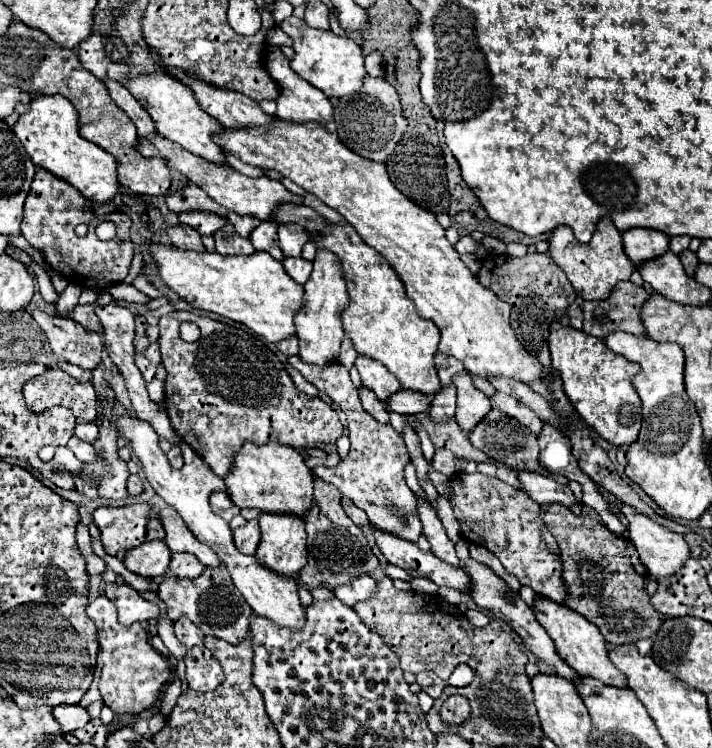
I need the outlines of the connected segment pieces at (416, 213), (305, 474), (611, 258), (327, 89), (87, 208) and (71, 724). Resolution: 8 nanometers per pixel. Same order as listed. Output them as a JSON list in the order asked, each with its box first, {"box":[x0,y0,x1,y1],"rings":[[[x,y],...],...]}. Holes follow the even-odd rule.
[{"box":[214,120,552,384],"rings":[[[276,120],[274,124],[264,126],[264,128],[240,128],[240,130],[226,128],[222,134],[218,134],[214,138],[214,142],[220,142],[220,146],[226,152],[234,154],[236,158],[240,158],[246,164],[280,172],[284,178],[290,178],[294,184],[298,184],[306,192],[318,196],[326,206],[340,212],[348,220],[348,224],[352,224],[356,228],[356,232],[368,246],[372,246],[378,254],[382,254],[388,262],[392,262],[392,268],[404,282],[406,294],[414,302],[416,312],[422,318],[428,318],[438,326],[438,330],[442,334],[438,350],[460,360],[470,374],[474,374],[478,378],[486,378],[486,380],[516,378],[518,382],[524,382],[524,384],[532,384],[536,380],[544,382],[546,378],[552,376],[550,372],[540,372],[540,362],[532,354],[528,354],[522,348],[522,344],[518,342],[518,338],[508,322],[510,306],[504,304],[500,298],[496,298],[496,294],[492,294],[492,290],[478,284],[474,274],[460,260],[460,254],[456,252],[456,248],[446,240],[446,234],[444,234],[446,230],[440,226],[436,216],[432,212],[416,206],[414,202],[410,202],[392,184],[384,164],[376,164],[376,162],[370,162],[368,158],[360,158],[358,154],[348,150],[338,140],[336,134],[326,132],[326,128],[322,128],[320,124],[298,126],[294,122]]]},{"box":[224,442,314,518],"rings":[[[246,442],[244,450],[236,454],[234,472],[224,482],[228,486],[228,494],[232,502],[238,508],[260,510],[268,514],[292,514],[304,518],[314,502],[312,468],[304,462],[300,452],[276,442],[264,446]]]},{"box":[550,218,634,300],"rings":[[[602,218],[596,226],[596,232],[588,244],[580,244],[576,236],[572,234],[570,226],[558,226],[552,236],[550,236],[550,256],[554,262],[564,270],[566,278],[582,296],[584,300],[604,300],[608,298],[610,290],[616,286],[620,280],[630,280],[630,274],[634,270],[634,262],[626,256],[622,248],[622,234],[620,230],[612,224],[610,218]]]},{"box":[280,16,368,98],"rings":[[[296,16],[286,18],[280,24],[280,28],[294,40],[294,46],[292,46],[294,58],[290,60],[292,70],[300,74],[308,84],[322,90],[328,98],[350,96],[350,94],[356,94],[364,86],[364,78],[368,76],[364,68],[364,54],[362,54],[362,48],[352,38],[338,36],[330,30],[324,32],[324,30],[310,28],[304,20]]]},{"box":[22,170,132,290],"rings":[[[36,170],[32,188],[24,204],[22,236],[44,256],[48,266],[62,274],[68,282],[76,282],[76,286],[90,290],[106,290],[112,284],[122,282],[128,276],[132,262],[130,226],[132,220],[128,214],[96,214],[94,204],[78,194],[74,186],[68,186],[68,182],[56,178],[54,174],[48,174],[48,170]],[[104,220],[112,220],[118,228],[118,234],[108,242],[100,242],[94,232],[94,228]],[[80,222],[88,224],[88,234],[82,238],[74,234],[74,228]]]},{"box":[52,704,90,732],"rings":[[[60,704],[60,706],[52,708],[52,714],[54,714],[56,722],[60,722],[64,732],[74,732],[76,728],[82,728],[90,722],[86,708],[80,704]]]}]

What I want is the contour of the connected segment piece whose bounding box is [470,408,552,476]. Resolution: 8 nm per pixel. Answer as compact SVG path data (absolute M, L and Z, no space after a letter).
M492 408L486 418L482 418L474 428L472 428L472 434L470 434L470 440L478 446L480 444L480 450L484 454L488 454L490 458L498 460L498 462L504 462L506 466L510 466L512 470L528 470L528 472L536 472L536 474L544 474L544 476L552 476L550 472L546 472L544 468L540 468L538 464L538 440L534 434L526 432L526 428L522 428L514 418L502 414L500 410Z

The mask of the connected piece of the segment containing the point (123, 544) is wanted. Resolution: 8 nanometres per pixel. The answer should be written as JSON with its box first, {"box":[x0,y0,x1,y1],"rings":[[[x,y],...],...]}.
{"box":[93,504,150,556],"rings":[[[130,504],[122,508],[102,506],[93,512],[95,525],[102,532],[106,554],[116,556],[118,550],[130,550],[146,540],[146,524],[150,518],[150,504]]]}

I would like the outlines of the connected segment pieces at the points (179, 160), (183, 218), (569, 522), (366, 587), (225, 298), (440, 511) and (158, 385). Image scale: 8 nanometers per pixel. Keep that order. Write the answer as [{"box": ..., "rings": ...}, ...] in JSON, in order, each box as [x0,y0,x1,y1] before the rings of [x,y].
[{"box":[138,136,300,222],"rings":[[[154,136],[154,138],[142,138],[138,144],[138,150],[142,156],[146,154],[154,154],[154,156],[162,156],[168,164],[168,168],[184,174],[190,182],[194,182],[196,186],[200,186],[214,202],[218,202],[220,206],[228,208],[230,212],[236,214],[250,214],[260,218],[262,222],[270,222],[274,212],[282,206],[282,204],[290,204],[292,208],[300,204],[300,200],[296,200],[296,196],[286,194],[288,190],[280,184],[280,180],[270,180],[268,176],[262,178],[246,178],[240,172],[236,172],[232,166],[218,166],[214,162],[208,162],[200,156],[190,154],[188,150],[184,150],[180,144],[164,138],[164,136]]]},{"box":[180,212,226,236],"rings":[[[180,212],[180,222],[192,226],[200,236],[210,236],[226,224],[226,218],[212,212]]]},{"box":[542,504,662,644],"rings":[[[550,504],[550,508],[546,512],[542,512],[542,520],[546,522],[548,530],[554,534],[554,538],[560,546],[560,558],[562,558],[562,566],[564,566],[562,576],[568,584],[568,598],[566,598],[568,606],[574,612],[582,614],[592,624],[596,624],[598,630],[602,632],[602,636],[610,644],[634,644],[642,638],[654,636],[656,630],[662,626],[662,616],[652,606],[650,594],[646,592],[648,570],[640,562],[640,558],[636,554],[636,546],[632,546],[632,542],[628,538],[614,534],[610,528],[600,524],[598,520],[586,518],[586,516],[576,516],[566,506],[560,506],[560,504]]]},{"box":[334,574,376,606],"rings":[[[362,574],[360,578],[352,580],[346,586],[338,586],[334,590],[334,594],[340,598],[340,602],[344,602],[346,606],[356,606],[356,602],[364,602],[368,598],[372,598],[372,594],[376,594],[376,580],[370,578],[368,574]]]},{"box":[150,244,304,342],"rings":[[[152,244],[150,252],[156,256],[164,284],[186,298],[194,308],[240,322],[252,332],[264,336],[268,342],[280,342],[296,334],[294,314],[304,304],[304,286],[294,282],[282,262],[274,260],[268,252],[254,252],[250,256],[220,256],[216,252],[164,248],[162,244]]]},{"box":[433,497,461,544],"rings":[[[440,497],[434,503],[433,507],[446,529],[448,537],[454,544],[457,544],[461,539],[461,532],[459,522],[454,515],[450,502],[447,499]]]},{"box":[146,379,164,402],"rings":[[[154,379],[152,382],[146,383],[150,399],[159,402],[164,398],[164,382]]]}]

